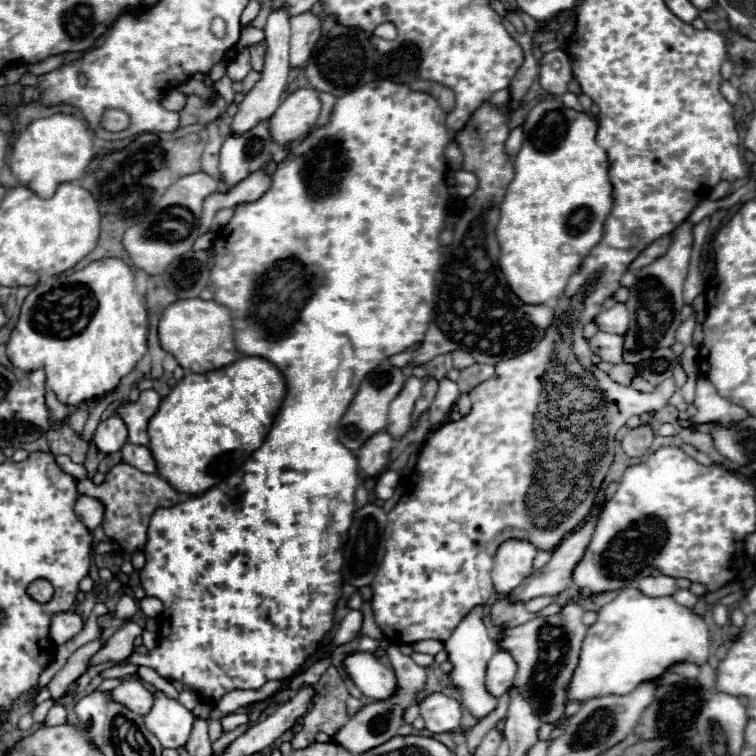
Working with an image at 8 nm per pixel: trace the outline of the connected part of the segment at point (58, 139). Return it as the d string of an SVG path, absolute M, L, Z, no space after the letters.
M52 114L34 120L20 132L20 136L12 146L8 164L12 174L16 166L14 176L22 186L30 188L40 198L48 198L56 192L58 184L82 178L92 156L94 156L94 146L88 124L72 114Z

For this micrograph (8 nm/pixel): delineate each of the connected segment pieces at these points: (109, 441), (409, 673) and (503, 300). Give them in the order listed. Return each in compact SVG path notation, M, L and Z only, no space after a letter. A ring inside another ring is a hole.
M110 416L108 420L102 420L98 424L98 430L92 442L102 454L110 454L122 448L122 444L126 442L126 436L128 436L128 430L124 428L124 422L120 420L120 416Z
M396 656L390 660L392 666L394 666L394 674L396 674L396 692L386 698L386 700L376 700L376 702L370 702L366 706L362 706L354 716L350 716L350 720L334 734L334 742L338 742L340 746L348 748L348 752L352 754L360 754L360 752L366 752L370 748L376 748L380 744L384 744L386 740L394 738L398 734L398 728L404 724L404 712L418 702L418 696L420 692L424 692L426 688L426 668L418 666L416 662L412 662L408 656Z
M484 102L470 116L466 126L460 132L456 132L456 136L454 136L456 144L460 146L460 150L464 154L464 166L462 168L478 176L478 188L470 196L468 208L464 210L462 218L454 226L454 242L450 246L450 258L446 260L446 264L438 272L436 312L434 312L434 322L430 324L430 328L426 332L426 340L416 350L406 350L406 352L390 356L390 362L396 368L404 368L408 362L410 364L426 364L434 356L454 352L454 350L472 352L474 360L480 362L480 364L496 364L500 360L508 360L508 358L514 358L522 352L528 352L528 350L536 348L536 344L544 338L546 330L554 322L554 310L552 308L548 308L548 306L530 306L530 304L520 302L520 298L508 288L506 278L502 276L500 266L498 266L500 248L498 248L498 242L496 242L494 228L496 228L496 222L500 220L500 204L502 204L504 192L506 192L506 188L508 188L508 184L512 182L512 176L514 176L510 156L504 150L504 142L506 142L508 134L510 134L510 104L494 106L490 102ZM442 322L446 322L446 326L448 326L448 336L444 334L444 328L440 328Z

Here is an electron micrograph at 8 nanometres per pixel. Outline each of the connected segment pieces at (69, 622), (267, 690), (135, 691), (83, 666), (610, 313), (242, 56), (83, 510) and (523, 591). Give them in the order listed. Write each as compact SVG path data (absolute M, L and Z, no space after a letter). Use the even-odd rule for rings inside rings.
M60 612L52 618L50 636L56 644L66 644L84 628L84 620L76 612Z
M274 680L267 682L258 690L234 690L231 693L226 693L216 704L216 708L209 716L209 720L220 720L222 716L237 710L240 706L246 706L270 697L272 693L278 692L280 688L281 680Z
M126 680L126 682L120 682L116 688L110 690L110 698L122 706L126 706L128 710L136 712L136 714L146 714L150 708L152 708L152 692L146 690L142 686L142 682L138 680Z
M94 640L94 642L90 642L90 644L82 646L82 648L78 648L78 650L68 658L66 666L64 666L64 668L54 676L54 680L48 684L48 690L50 690L50 694L52 694L54 698L60 698L60 696L68 690L68 686L70 686L78 676L82 676L82 674L88 670L88 658L90 658L100 646L102 646L100 640Z
M616 302L612 308L602 310L596 318L594 324L602 332L612 332L612 334L624 334L628 330L628 310L626 304Z
M244 48L236 54L234 62L228 64L228 76L232 78L232 82L236 82L236 80L242 80L250 70L252 70L250 68L250 50Z
M80 496L78 502L76 502L76 506L74 506L74 512L76 512L76 516L80 518L80 522L82 522L86 528L94 530L94 528L102 522L104 506L102 506L98 500L90 498L90 496Z
M598 514L592 516L592 518L588 518L586 522L578 524L578 526L574 528L574 532L554 548L552 560L550 560L544 568L536 570L532 576L528 576L518 588L512 590L510 596L512 596L514 600L518 600L518 602L526 602L526 600L530 600L530 598L544 596L544 594L560 594L564 588L568 588L570 582L572 582L574 568L576 568L576 564L582 560L582 556L584 556L584 552L586 552L586 546L588 546L588 542L590 542L592 534L594 534L596 524L598 524Z

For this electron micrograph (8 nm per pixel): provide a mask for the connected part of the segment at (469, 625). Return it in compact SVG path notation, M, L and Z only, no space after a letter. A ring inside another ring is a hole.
M474 606L464 620L456 626L452 636L444 642L444 650L448 652L448 662L452 664L452 670L448 672L450 682L458 688L460 696L464 698L464 706L470 710L474 718L482 718L488 712L496 708L496 700L488 696L484 688L484 676L486 676L486 664L488 660L498 652L498 644L488 636L488 628L484 626L484 606Z

